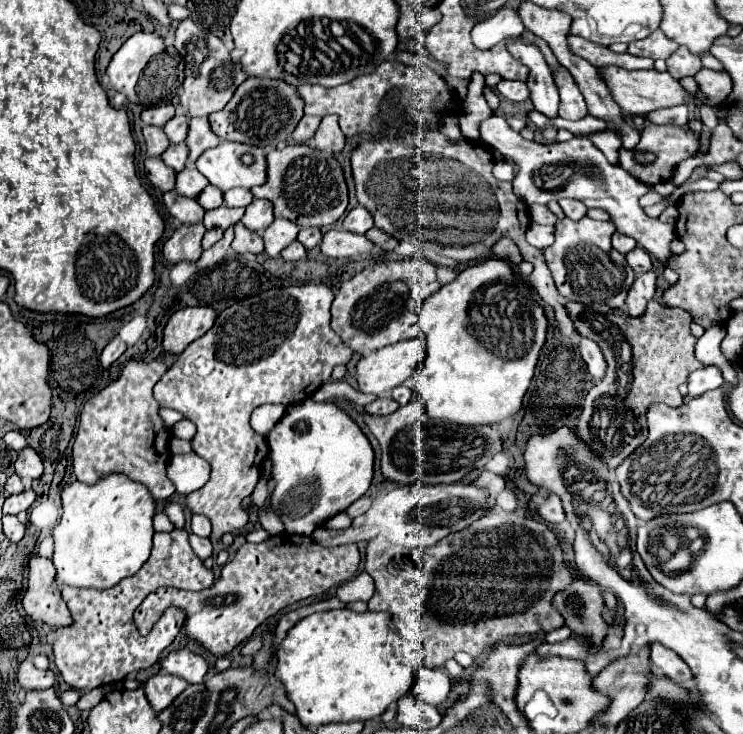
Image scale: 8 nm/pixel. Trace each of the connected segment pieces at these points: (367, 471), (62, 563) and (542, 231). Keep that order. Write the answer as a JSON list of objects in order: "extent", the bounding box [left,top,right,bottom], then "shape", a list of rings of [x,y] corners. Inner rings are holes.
[{"extent":[266,399,374,535],"shape":[[[304,399],[300,403],[292,403],[266,439],[270,447],[270,459],[274,463],[272,469],[274,491],[272,491],[270,505],[272,511],[286,525],[286,533],[312,535],[314,529],[322,527],[328,519],[346,511],[356,499],[360,499],[372,483],[374,449],[368,437],[362,433],[362,429],[344,409],[340,409],[330,401],[316,403],[312,399]]]},{"extent":[54,473,156,587],"shape":[[[110,473],[94,485],[86,485],[74,481],[62,491],[62,507],[64,515],[60,523],[54,527],[54,565],[58,571],[60,585],[72,587],[114,587],[120,579],[134,575],[150,557],[152,537],[154,537],[154,515],[156,515],[156,499],[150,495],[148,487],[132,481],[122,473]]]},{"extent":[526,223,554,249],"shape":[[[532,223],[526,231],[526,241],[536,249],[546,249],[554,243],[554,227]]]}]

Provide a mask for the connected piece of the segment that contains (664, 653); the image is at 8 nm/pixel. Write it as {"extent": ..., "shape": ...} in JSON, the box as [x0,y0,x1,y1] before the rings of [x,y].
{"extent":[650,643,694,681],"shape":[[[652,643],[650,659],[652,659],[652,665],[670,679],[676,679],[676,681],[692,681],[694,679],[692,669],[682,661],[682,657],[678,653],[674,653],[672,649],[664,647],[662,643]]]}

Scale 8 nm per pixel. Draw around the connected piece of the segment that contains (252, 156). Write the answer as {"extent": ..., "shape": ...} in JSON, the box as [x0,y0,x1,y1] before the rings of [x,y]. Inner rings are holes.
{"extent":[196,141,266,191],"shape":[[[220,141],[216,147],[204,151],[198,157],[196,169],[220,191],[228,191],[232,187],[250,189],[254,185],[266,183],[266,155],[264,155],[262,147],[254,147],[254,145],[244,145],[244,143],[234,143],[234,141]],[[244,155],[246,155],[246,163],[242,161]]]}

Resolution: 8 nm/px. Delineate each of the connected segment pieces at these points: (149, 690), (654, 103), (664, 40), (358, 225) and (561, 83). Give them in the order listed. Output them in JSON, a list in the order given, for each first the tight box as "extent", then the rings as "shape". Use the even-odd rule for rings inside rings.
[{"extent":[144,675,188,713],"shape":[[[154,675],[146,681],[144,691],[148,695],[148,701],[152,703],[152,709],[156,713],[164,711],[168,705],[172,705],[172,701],[188,687],[188,681],[184,681],[182,677],[176,675]]]},{"extent":[598,65,688,115],"shape":[[[608,65],[608,67],[600,67],[598,75],[606,83],[606,87],[610,89],[612,99],[618,103],[618,107],[630,115],[648,115],[656,109],[688,103],[686,91],[682,89],[682,85],[676,79],[672,79],[670,73],[658,73],[654,69],[650,69],[650,71],[628,71],[628,69]]]},{"extent":[628,29,678,59],"shape":[[[656,29],[646,39],[628,45],[630,55],[650,57],[650,59],[668,59],[676,49],[678,49],[678,45],[672,39],[668,39],[660,29]]]},{"extent":[342,205,374,233],"shape":[[[358,205],[356,209],[352,209],[352,211],[346,215],[342,227],[344,227],[346,231],[352,231],[352,233],[366,233],[370,227],[374,227],[374,219],[372,219],[372,215],[368,213],[366,207]]]},{"extent":[554,65,588,121],"shape":[[[560,65],[560,69],[556,69],[556,73],[554,73],[554,81],[560,89],[560,117],[570,119],[570,121],[578,121],[588,113],[586,101],[580,95],[580,89],[568,79],[572,79],[570,73]]]}]

